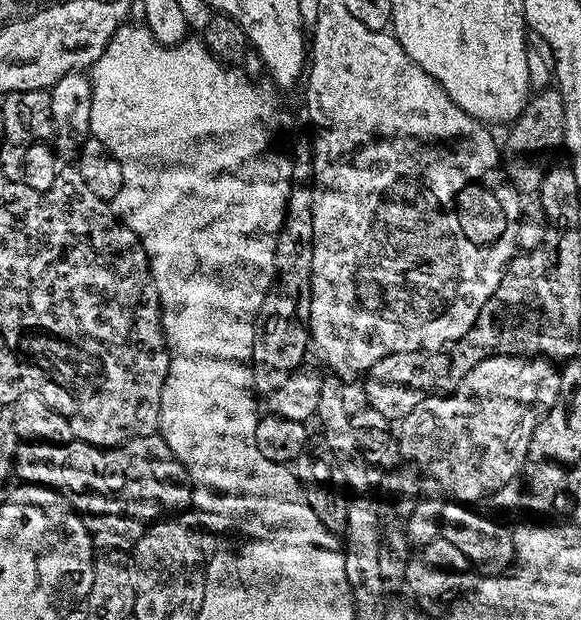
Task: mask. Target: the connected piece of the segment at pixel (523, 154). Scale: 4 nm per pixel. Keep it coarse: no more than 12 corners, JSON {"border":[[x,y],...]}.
{"border":[[558,89],[537,92],[501,150],[508,183],[538,193],[563,145]]}

